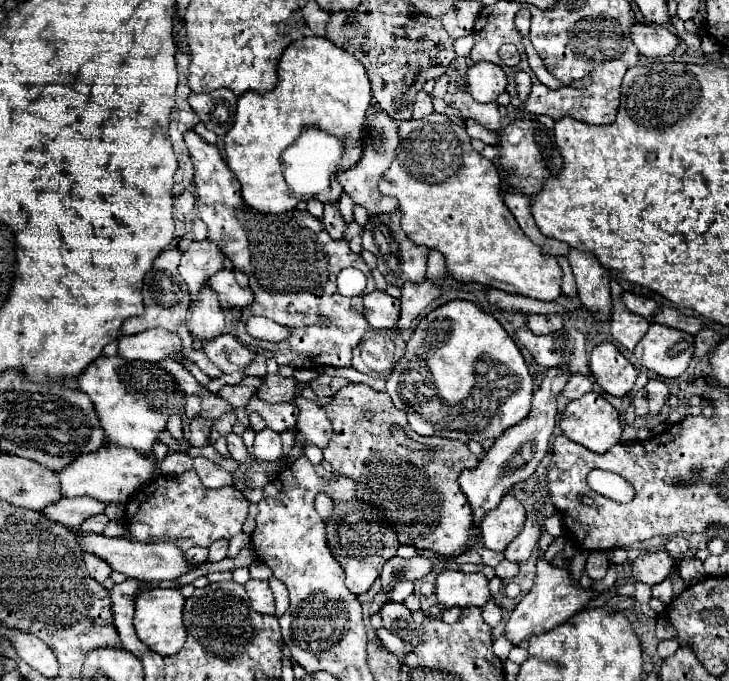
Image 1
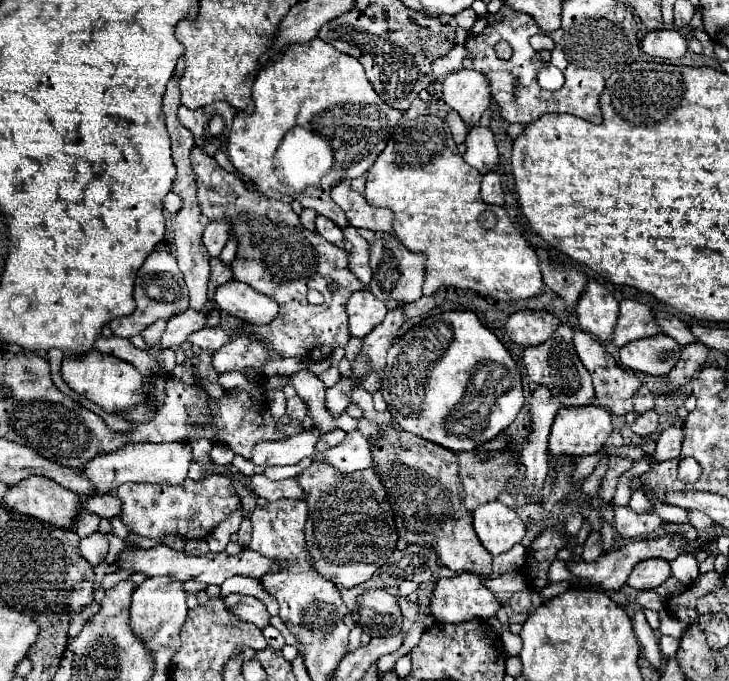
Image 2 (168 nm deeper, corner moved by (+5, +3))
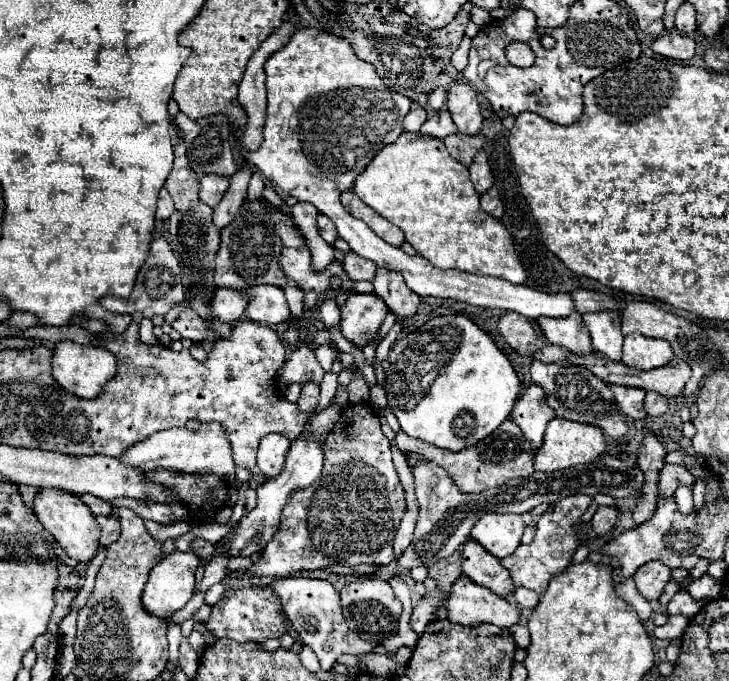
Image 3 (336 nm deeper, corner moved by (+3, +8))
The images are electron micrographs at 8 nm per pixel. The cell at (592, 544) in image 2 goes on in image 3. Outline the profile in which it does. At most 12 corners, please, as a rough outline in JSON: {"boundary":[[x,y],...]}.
{"boundary":[[599,506],[591,530],[605,536],[617,522],[617,508]]}

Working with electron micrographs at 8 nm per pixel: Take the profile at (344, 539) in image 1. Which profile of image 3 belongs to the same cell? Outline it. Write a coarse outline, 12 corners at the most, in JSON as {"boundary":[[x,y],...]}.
{"boundary":[[371,404],[347,406],[319,480],[229,576],[383,566],[405,492]]}

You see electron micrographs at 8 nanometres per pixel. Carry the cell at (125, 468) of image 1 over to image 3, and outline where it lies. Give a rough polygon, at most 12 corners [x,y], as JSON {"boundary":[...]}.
{"boundary":[[219,424],[171,428],[127,448],[141,472],[235,478]]}

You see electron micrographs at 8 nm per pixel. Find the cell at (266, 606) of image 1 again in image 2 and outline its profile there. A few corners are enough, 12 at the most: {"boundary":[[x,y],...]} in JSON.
{"boundary":[[249,595],[225,597],[225,607],[239,621],[259,629],[269,625],[265,605]]}

